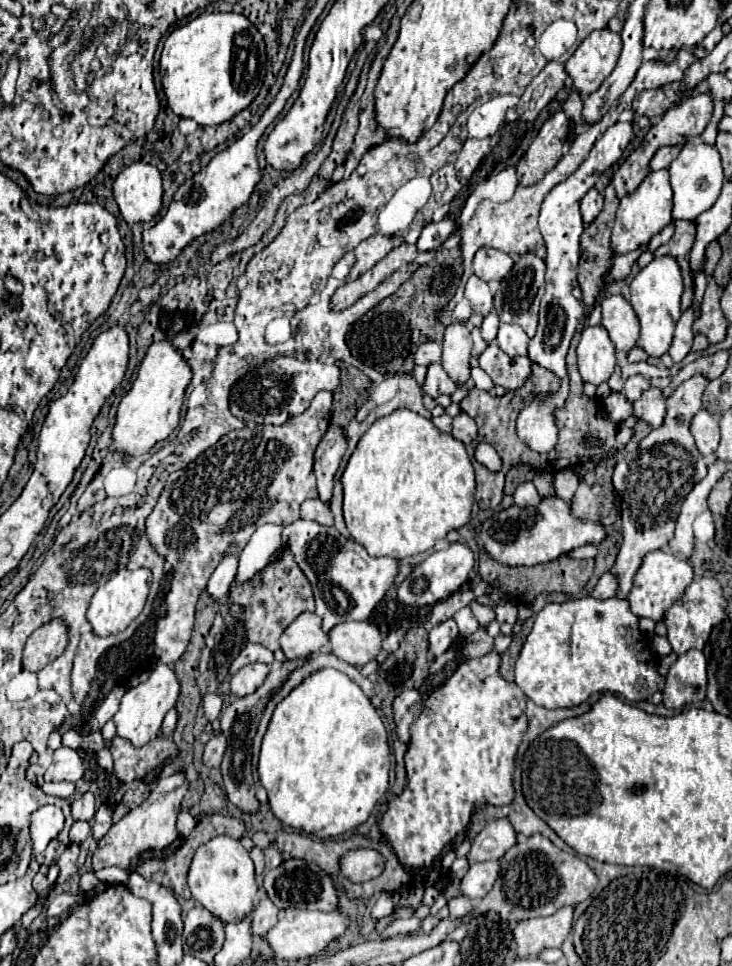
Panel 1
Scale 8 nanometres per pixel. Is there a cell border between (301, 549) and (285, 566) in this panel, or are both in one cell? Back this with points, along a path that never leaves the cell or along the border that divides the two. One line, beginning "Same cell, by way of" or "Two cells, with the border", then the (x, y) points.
Two cells, with the border (283, 548), (290, 550), (297, 566), (300, 567), (306, 579), (310, 582), (315, 599), (315, 612)

